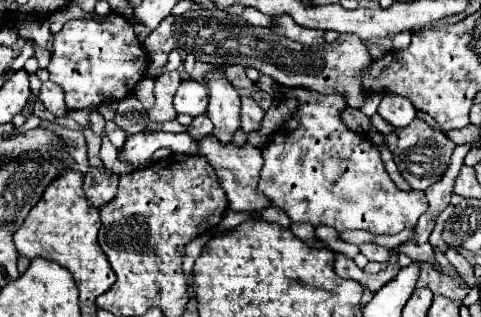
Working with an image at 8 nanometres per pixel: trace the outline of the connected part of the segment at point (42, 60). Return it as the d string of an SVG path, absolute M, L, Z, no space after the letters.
M29 40L29 42L33 45L34 56L37 58L39 64L38 68L46 69L49 65L51 58L50 52L38 46L33 40Z

